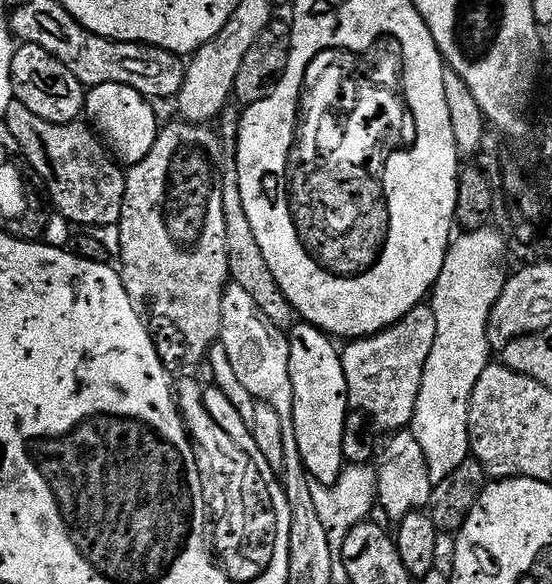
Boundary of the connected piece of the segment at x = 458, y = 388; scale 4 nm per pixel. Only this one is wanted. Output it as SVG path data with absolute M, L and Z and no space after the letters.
M486 227L470 233L462 232L460 236L452 238L443 271L433 285L431 304L435 311L437 328L435 347L431 347L431 355L423 371L423 383L419 387L419 399L415 403L411 422L411 431L415 439L419 439L419 447L423 447L423 455L427 459L429 477L435 483L447 479L447 475L451 475L451 471L455 471L459 463L470 460L469 400L471 391L475 391L475 383L479 383L479 375L483 375L483 371L491 364L487 335L489 316L507 280L507 273L501 270L501 260L507 257L507 246L504 237L496 228Z

